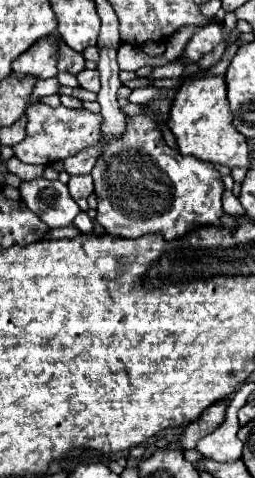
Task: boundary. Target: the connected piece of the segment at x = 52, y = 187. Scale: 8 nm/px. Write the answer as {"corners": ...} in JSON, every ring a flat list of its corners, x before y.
{"corners":[[36,177,32,181,22,181,18,189,30,211,40,215,50,227,68,227,80,213,80,207,70,199,68,187,62,181]]}

